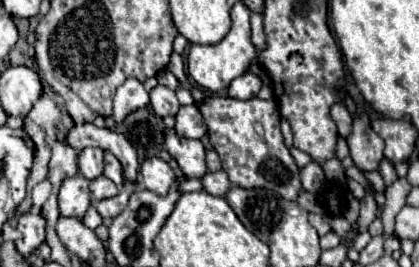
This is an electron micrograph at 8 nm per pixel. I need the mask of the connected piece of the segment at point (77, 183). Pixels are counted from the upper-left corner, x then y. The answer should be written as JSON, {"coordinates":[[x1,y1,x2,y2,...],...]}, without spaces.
{"coordinates":[[76,174,72,178,66,178,58,192,58,206,60,216,74,216,84,218,86,210,90,208,90,190,88,180,82,174]]}

